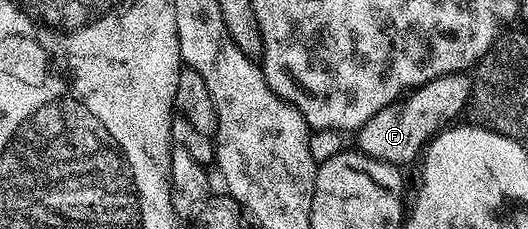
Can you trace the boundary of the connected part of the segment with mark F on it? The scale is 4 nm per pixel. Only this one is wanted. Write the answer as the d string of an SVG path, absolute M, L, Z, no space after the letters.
M466 73L445 75L428 81L423 87L416 87L401 101L380 109L363 127L356 132L357 150L385 163L403 165L421 156L425 146L439 130L453 124L462 110L471 106L474 85Z

